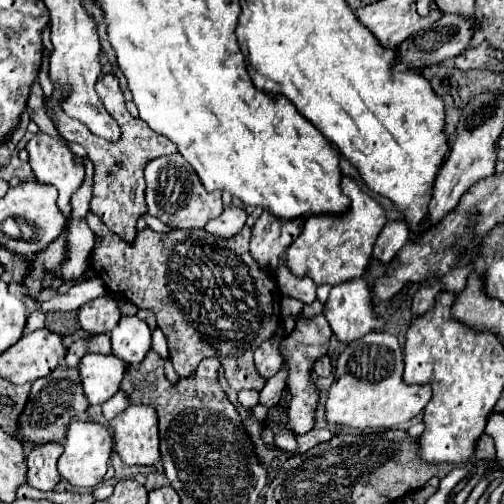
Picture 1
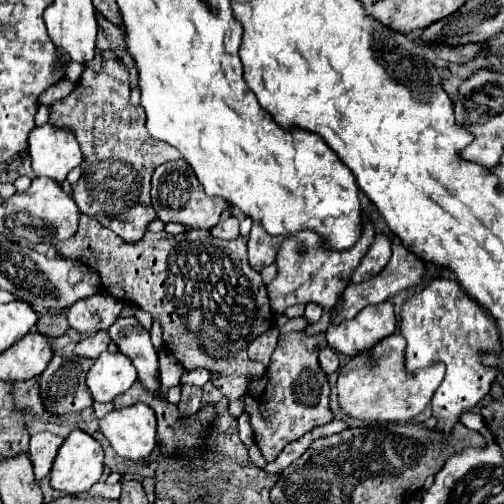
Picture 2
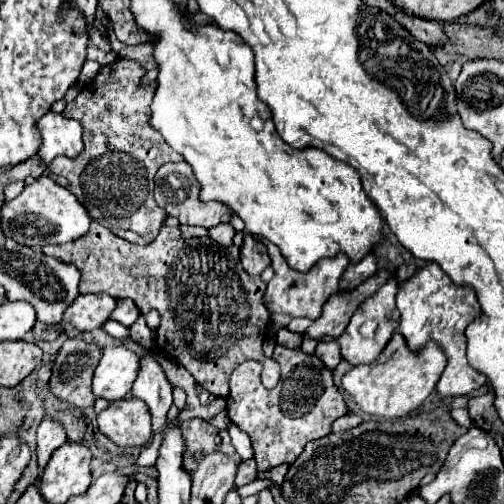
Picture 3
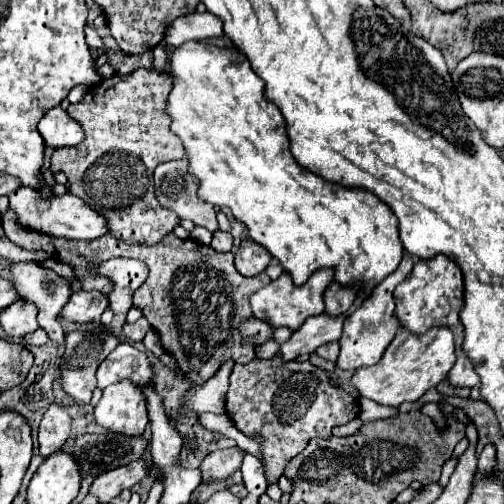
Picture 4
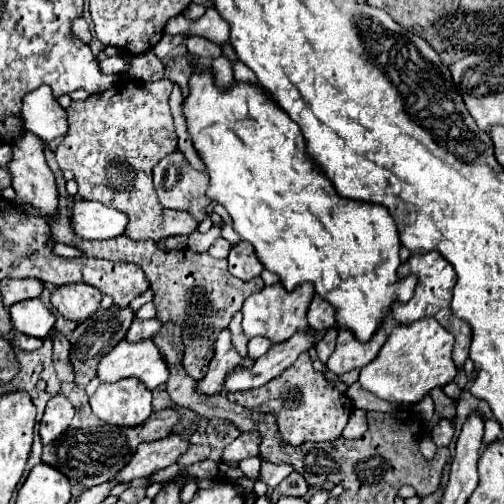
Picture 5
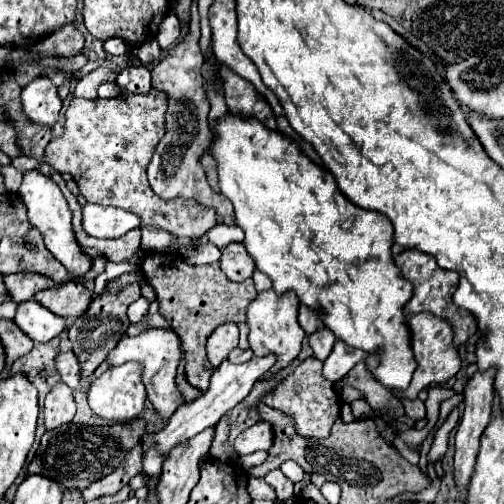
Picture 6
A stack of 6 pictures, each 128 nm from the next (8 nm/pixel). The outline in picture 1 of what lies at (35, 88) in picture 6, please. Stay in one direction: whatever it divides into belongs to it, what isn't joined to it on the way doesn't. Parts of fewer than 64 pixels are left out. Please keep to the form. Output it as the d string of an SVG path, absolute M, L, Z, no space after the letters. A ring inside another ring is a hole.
M38 132L30 138L30 142L26 144L26 150L30 154L30 166L34 170L34 176L38 182L42 184L52 184L58 188L58 206L64 212L64 216L70 218L70 196L76 192L76 188L82 184L84 180L84 160L80 156L76 156L68 144L62 138L54 138L48 136L44 132Z

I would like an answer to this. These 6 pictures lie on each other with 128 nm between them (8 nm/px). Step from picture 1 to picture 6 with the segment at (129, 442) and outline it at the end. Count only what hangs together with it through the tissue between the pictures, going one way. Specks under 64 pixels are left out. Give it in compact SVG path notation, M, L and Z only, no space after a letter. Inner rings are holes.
M126 362L120 366L110 366L106 372L102 372L88 388L88 404L94 414L100 418L112 420L112 422L128 422L136 418L144 410L146 402L146 388L142 382L140 364Z

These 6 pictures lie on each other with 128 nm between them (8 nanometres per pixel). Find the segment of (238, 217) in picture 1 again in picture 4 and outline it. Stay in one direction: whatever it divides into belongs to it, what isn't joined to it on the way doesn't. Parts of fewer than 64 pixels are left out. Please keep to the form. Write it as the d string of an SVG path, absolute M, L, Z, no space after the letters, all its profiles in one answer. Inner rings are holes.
M216 230L210 246L212 246L216 252L230 252L230 250L234 248L234 244L232 244L232 234L230 234L230 232L222 232L222 230Z

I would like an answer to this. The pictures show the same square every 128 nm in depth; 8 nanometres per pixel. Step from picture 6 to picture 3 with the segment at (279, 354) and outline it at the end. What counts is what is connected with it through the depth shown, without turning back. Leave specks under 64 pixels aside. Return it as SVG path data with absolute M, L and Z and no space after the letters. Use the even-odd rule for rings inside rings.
M264 240L266 248L268 248L268 254L272 258L272 268L274 268L274 278L268 282L268 288L266 288L266 294L264 294L264 304L268 308L268 312L272 314L288 314L292 318L310 318L310 320L316 320L322 312L322 306L324 302L338 292L338 280L344 272L344 268L350 264L348 256L346 254L340 254L340 256L334 256L334 258L324 258L320 260L318 264L314 264L314 268L310 272L294 272L284 256L280 254L280 250L276 248L276 244Z

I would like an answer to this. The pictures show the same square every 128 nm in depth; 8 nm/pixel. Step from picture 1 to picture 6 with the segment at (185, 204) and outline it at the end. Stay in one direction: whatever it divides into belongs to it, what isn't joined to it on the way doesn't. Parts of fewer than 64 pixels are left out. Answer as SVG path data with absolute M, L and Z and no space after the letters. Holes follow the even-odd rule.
M192 4L190 8L190 32L184 36L180 44L176 44L158 64L152 68L152 88L162 90L168 96L168 110L166 110L166 132L158 142L152 160L148 164L148 182L150 188L164 200L170 198L192 198L204 206L210 206L218 212L218 216L228 218L232 216L232 204L222 196L214 194L208 186L204 168L200 158L208 154L210 144L210 128L208 128L208 96L204 92L204 82L200 74L200 66L204 56L198 46L200 38L200 16L198 6Z

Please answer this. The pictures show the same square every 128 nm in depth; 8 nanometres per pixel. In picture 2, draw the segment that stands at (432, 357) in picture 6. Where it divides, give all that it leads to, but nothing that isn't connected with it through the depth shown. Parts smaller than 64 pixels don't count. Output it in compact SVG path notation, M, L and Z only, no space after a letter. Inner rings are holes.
M400 332L380 340L372 352L354 356L338 374L338 400L346 414L368 422L408 422L416 418L432 400L432 394L444 378L444 364L408 372L404 364L406 340Z

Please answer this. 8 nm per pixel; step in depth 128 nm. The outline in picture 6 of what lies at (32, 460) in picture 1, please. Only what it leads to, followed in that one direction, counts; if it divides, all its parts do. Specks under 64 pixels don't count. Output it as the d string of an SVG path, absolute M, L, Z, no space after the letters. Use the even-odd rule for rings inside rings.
M58 382L46 396L44 402L44 422L46 422L46 430L54 430L62 424L72 422L76 412L76 404L72 398L72 390L64 384Z

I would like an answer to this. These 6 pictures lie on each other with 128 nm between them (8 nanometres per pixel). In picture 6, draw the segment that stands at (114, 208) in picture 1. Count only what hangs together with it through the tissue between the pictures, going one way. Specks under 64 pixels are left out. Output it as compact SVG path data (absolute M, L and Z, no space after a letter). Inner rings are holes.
M154 88L144 94L128 94L122 92L116 98L104 100L84 100L84 98L72 98L68 110L66 110L66 130L60 138L52 138L44 150L44 160L60 174L68 172L78 188L80 194L92 202L92 204L102 204L102 206L118 206L122 210L134 212L142 218L144 226L158 226L170 232L172 236L188 236L188 238L200 238L204 236L210 228L216 226L216 212L212 208L206 208L198 204L196 200L162 200L156 196L146 180L146 166L152 158L152 152L156 144L160 142L164 134L164 114L166 114L166 94L156 92Z

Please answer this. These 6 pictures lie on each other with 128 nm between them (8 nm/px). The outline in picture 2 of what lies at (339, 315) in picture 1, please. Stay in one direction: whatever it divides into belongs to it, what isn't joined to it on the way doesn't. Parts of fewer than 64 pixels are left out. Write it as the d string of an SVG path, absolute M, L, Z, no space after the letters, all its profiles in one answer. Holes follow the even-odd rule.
M386 300L376 306L366 306L356 318L340 326L330 324L326 330L328 346L346 356L356 356L360 352L372 350L382 338L394 334L396 314L392 304Z

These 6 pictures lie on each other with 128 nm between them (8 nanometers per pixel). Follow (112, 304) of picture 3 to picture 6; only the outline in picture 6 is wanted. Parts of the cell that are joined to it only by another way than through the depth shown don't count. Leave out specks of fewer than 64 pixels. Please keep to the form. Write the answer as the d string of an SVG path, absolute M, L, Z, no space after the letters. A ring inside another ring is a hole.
M66 282L66 284L38 292L34 296L34 300L62 318L66 318L66 316L78 318L88 310L92 292L78 282Z

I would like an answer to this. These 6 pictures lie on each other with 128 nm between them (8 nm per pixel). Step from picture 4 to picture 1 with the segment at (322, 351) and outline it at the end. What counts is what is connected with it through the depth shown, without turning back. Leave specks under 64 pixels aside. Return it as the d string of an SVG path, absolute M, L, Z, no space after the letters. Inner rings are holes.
M320 356L316 360L316 364L314 364L314 372L318 376L330 376L330 372L332 372L332 360L330 360L330 356Z

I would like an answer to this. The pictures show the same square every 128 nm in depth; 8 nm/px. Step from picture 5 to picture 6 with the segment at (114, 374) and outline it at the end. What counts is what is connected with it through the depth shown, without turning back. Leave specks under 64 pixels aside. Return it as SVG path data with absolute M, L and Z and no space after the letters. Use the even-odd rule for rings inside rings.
M148 328L136 336L124 336L118 342L118 346L110 352L108 362L110 362L110 366L118 366L118 364L124 364L128 360L136 360L136 362L144 364L142 378L146 384L147 398L152 402L154 410L158 412L160 420L168 422L170 416L176 412L176 408L182 406L182 402L184 402L184 398L178 392L176 382L174 382L178 364L182 360L182 348L180 348L178 334L168 330L168 328Z

